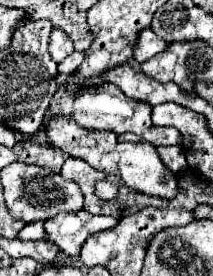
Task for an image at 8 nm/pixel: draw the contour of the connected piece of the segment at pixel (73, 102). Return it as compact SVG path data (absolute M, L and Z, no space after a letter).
M115 85L81 89L79 95L69 95L67 91L63 91L63 87L59 87L57 93L51 99L49 111L57 113L57 115L75 117L75 123L79 127L105 129L105 131L113 131L113 133L127 133L129 131L129 133L141 135L147 143L151 143L155 147L167 147L167 145L181 145L183 143L181 133L175 131L173 127L157 127L157 125L151 123L151 105L123 97L123 93L119 93L119 87L115 87Z

